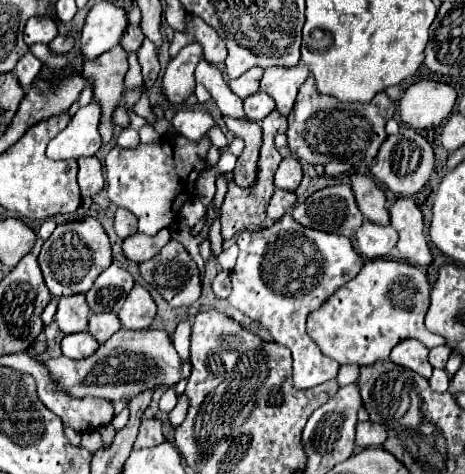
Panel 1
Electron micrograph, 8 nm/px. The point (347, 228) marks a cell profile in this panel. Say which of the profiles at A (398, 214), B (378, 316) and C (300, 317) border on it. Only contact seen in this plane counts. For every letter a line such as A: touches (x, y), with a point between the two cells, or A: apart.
A: apart
B: apart
C: touches (319, 229)

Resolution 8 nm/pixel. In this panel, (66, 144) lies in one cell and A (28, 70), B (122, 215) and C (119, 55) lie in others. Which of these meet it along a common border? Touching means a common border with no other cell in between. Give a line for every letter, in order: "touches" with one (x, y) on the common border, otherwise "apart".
A: apart
B: apart
C: touches (100, 121)

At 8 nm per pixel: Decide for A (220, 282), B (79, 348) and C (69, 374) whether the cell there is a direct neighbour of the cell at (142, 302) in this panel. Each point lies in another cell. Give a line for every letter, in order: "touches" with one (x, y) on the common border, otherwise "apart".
A: apart
B: apart
C: touches (137, 329)

